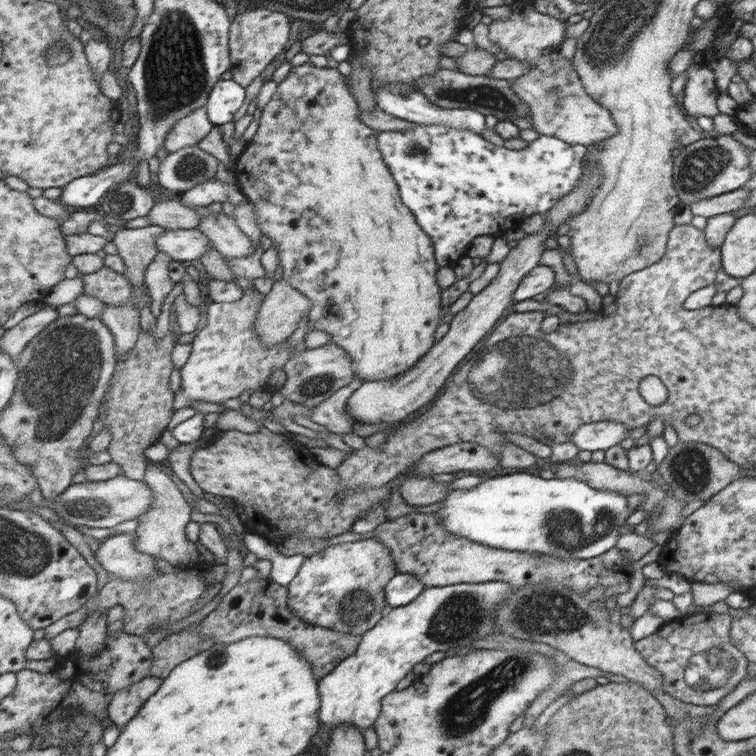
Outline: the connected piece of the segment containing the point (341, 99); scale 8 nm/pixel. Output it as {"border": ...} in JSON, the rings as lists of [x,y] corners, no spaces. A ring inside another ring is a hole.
{"border":[[[307,62],[290,67],[288,73],[285,80],[277,84],[270,100],[261,109],[260,129],[243,149],[242,157],[238,157],[235,180],[246,201],[254,206],[254,219],[260,233],[267,236],[271,240],[271,245],[278,250],[279,269],[281,269],[283,280],[310,300],[312,308],[309,310],[308,322],[312,328],[327,331],[330,341],[351,357],[354,377],[357,376],[364,382],[397,377],[398,374],[404,373],[404,370],[411,369],[419,358],[428,352],[431,344],[435,343],[433,330],[439,324],[437,320],[439,318],[439,292],[442,290],[435,284],[435,273],[438,267],[433,258],[431,239],[416,224],[412,211],[401,202],[399,187],[377,146],[377,132],[363,128],[361,118],[357,118],[355,100],[349,94],[343,82],[343,76],[337,72],[337,69],[318,68]],[[293,224],[303,224],[297,228],[303,228],[307,232],[299,230],[295,232],[295,238],[293,238]]]}

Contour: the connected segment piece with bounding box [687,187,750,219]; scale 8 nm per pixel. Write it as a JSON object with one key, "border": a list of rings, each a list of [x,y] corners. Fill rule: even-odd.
{"border":[[[741,187],[739,190],[732,190],[732,192],[712,196],[711,198],[702,198],[687,205],[689,205],[692,216],[703,216],[705,219],[733,211],[742,213],[744,212],[748,192],[750,192],[748,188]]]}

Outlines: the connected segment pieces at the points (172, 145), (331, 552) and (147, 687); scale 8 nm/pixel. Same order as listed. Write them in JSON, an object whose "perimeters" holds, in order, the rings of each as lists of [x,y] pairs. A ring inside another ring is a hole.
{"perimeters":[[[[205,106],[194,110],[176,124],[165,144],[167,152],[177,152],[187,146],[197,146],[216,128]]],[[[373,538],[330,545],[319,550],[317,554],[304,560],[286,586],[289,608],[295,611],[297,617],[312,625],[331,628],[345,634],[362,635],[380,620],[381,610],[387,604],[384,598],[385,586],[397,573],[389,552],[383,543]]],[[[149,677],[119,691],[109,706],[109,721],[120,727],[127,725],[147,704],[149,698],[158,692],[163,681],[159,677]]]]}

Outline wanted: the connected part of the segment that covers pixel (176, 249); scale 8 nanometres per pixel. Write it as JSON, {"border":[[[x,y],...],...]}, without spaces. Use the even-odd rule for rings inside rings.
{"border":[[[167,230],[157,239],[158,250],[169,253],[174,260],[197,260],[214,248],[214,242],[201,230]]]}

